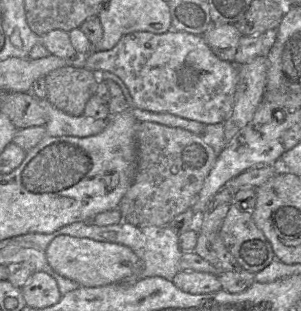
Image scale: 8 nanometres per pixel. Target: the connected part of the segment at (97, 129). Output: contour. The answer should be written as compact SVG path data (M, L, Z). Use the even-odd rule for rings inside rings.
M47 98L37 100L47 114L47 136L89 137L102 132L108 124L108 119L69 115L53 106Z

